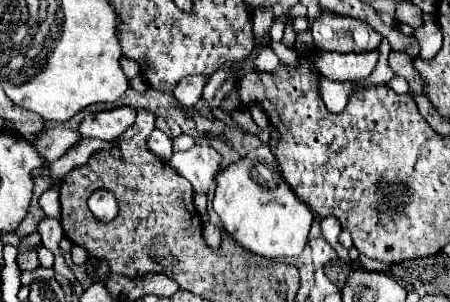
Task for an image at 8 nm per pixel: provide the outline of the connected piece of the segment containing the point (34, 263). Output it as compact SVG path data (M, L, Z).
M19 252L17 255L17 264L21 271L31 271L40 267L37 252Z

